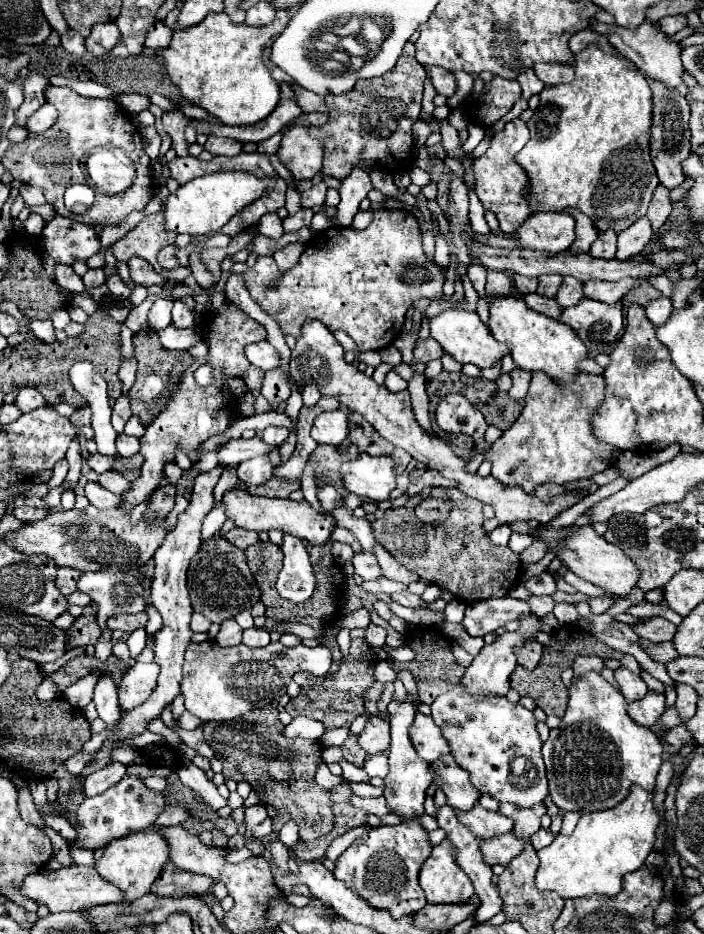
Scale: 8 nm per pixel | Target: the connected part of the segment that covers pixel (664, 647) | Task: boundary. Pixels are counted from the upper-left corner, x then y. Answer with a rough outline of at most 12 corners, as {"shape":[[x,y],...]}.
{"shape":[[672,641],[640,645],[654,661],[670,663],[680,657]]}

